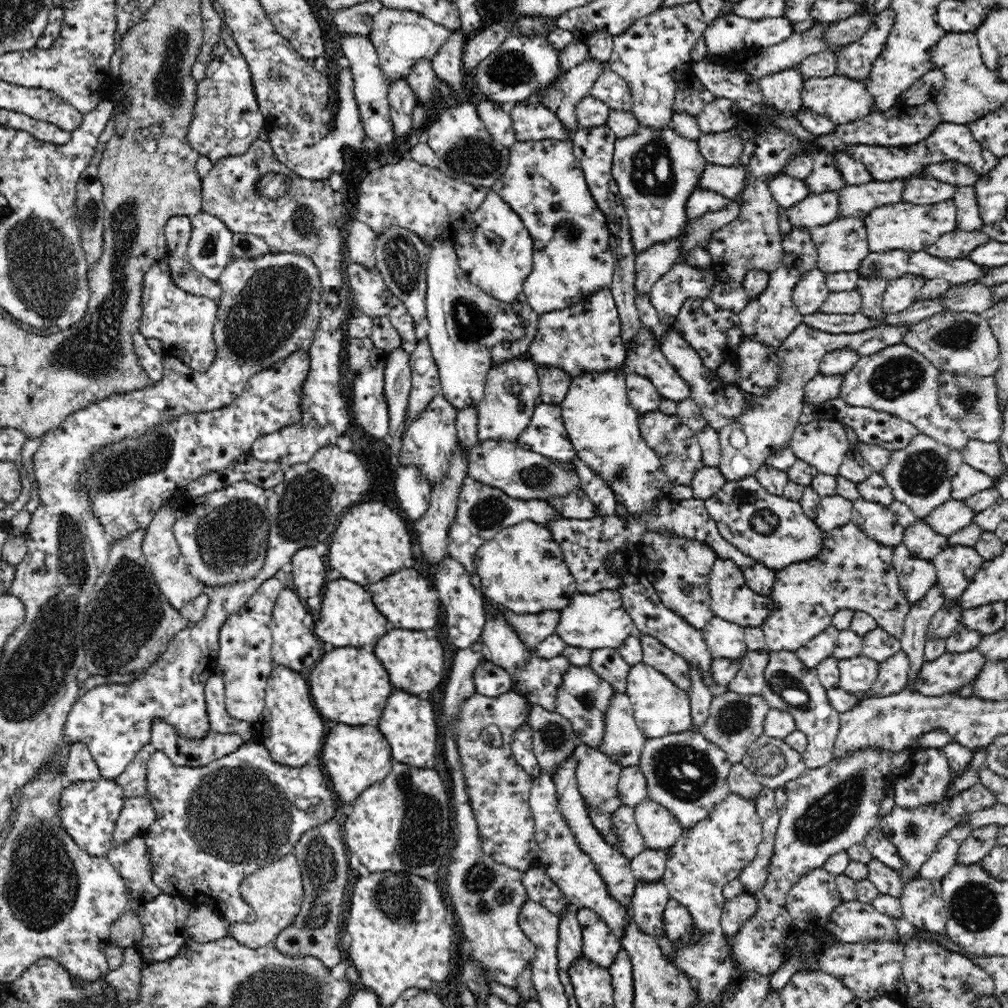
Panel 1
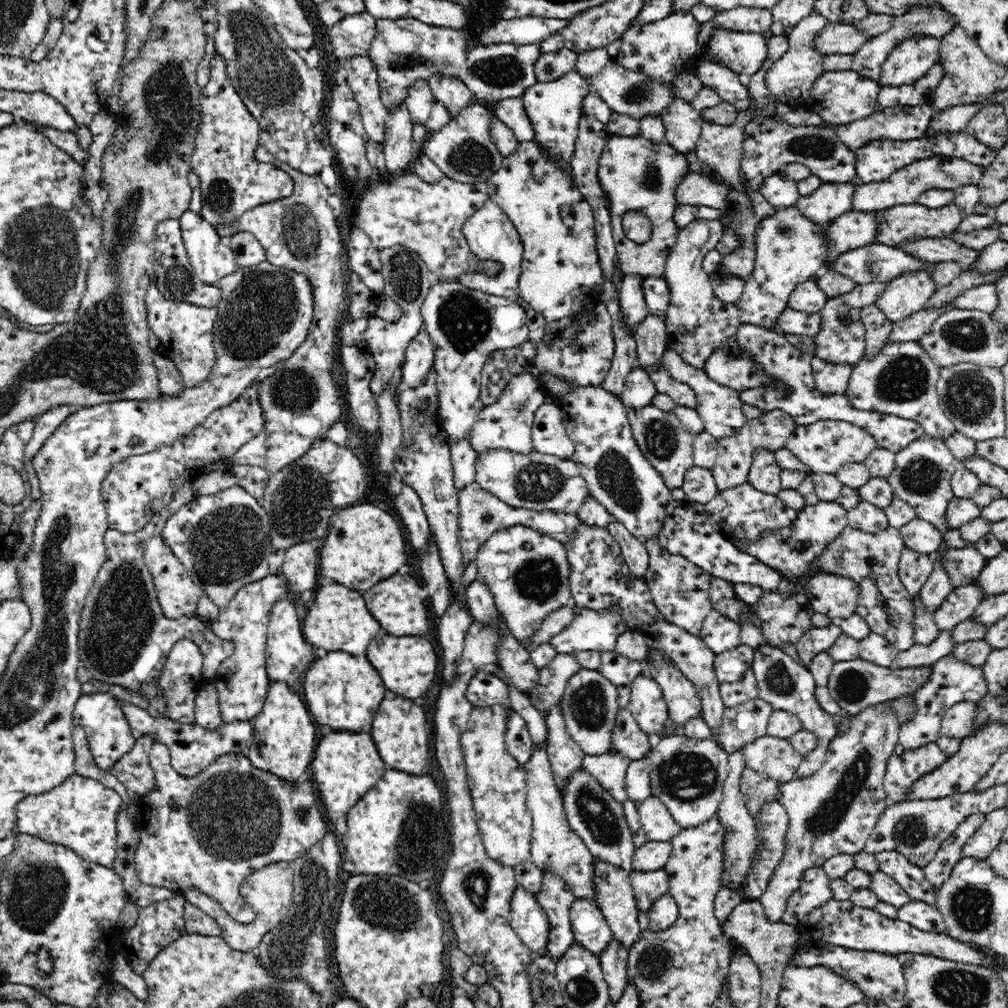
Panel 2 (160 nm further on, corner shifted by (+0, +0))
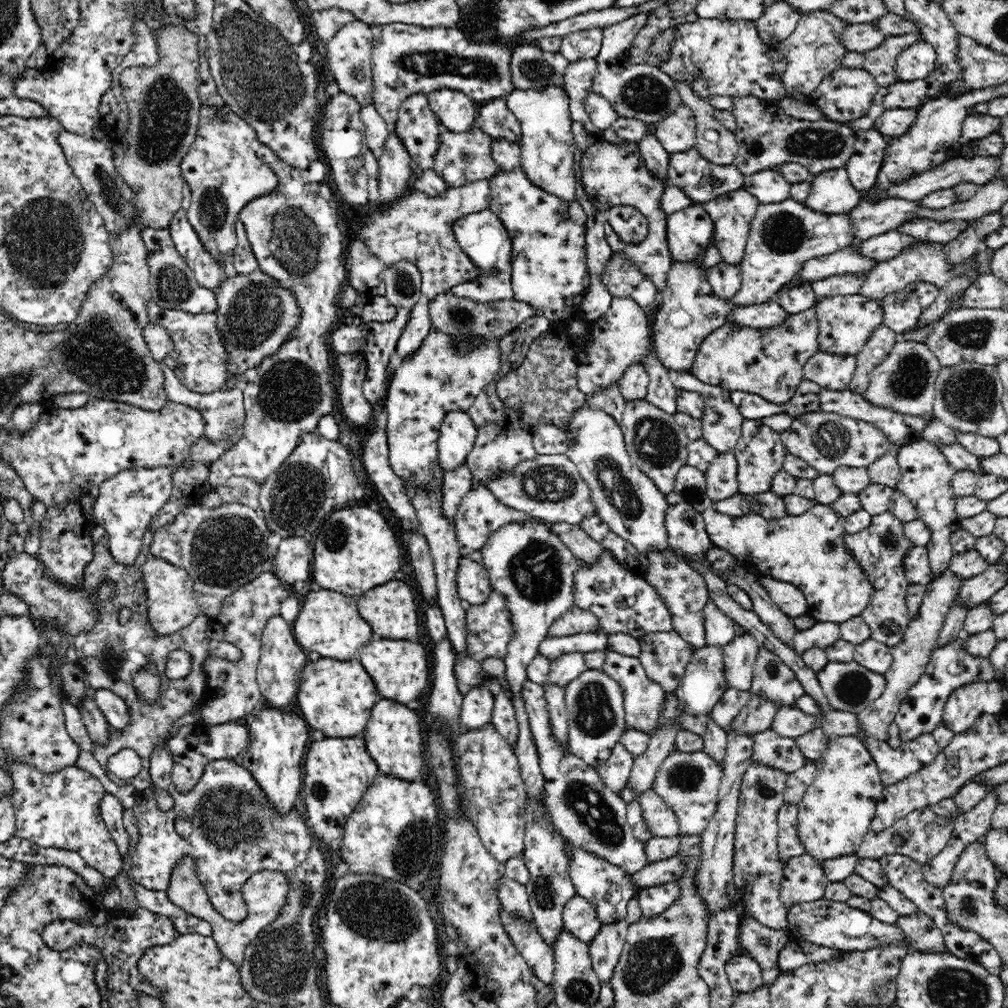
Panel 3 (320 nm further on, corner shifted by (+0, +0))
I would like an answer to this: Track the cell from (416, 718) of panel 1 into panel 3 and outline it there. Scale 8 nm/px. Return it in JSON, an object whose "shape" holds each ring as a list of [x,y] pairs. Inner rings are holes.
{"shape":[[[380,700],[370,714],[366,732],[363,734],[370,756],[376,761],[382,775],[390,775],[402,780],[418,781],[424,768],[422,758],[422,724],[414,709],[394,700]]]}

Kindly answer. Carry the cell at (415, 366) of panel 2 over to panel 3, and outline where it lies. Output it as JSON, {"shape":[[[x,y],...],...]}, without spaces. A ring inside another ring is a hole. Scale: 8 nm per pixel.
{"shape":[[[421,299],[412,307],[409,319],[402,334],[397,338],[398,342],[395,350],[402,357],[402,361],[413,355],[427,337],[429,330],[432,328],[432,319],[428,312],[430,299]]]}

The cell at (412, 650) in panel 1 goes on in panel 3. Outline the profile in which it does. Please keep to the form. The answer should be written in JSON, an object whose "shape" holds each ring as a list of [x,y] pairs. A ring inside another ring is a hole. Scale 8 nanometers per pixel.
{"shape":[[[371,639],[362,647],[358,658],[364,664],[366,672],[372,676],[378,692],[400,704],[407,704],[416,700],[430,684],[430,666],[428,666],[428,652],[419,642],[410,640],[376,640]]]}

